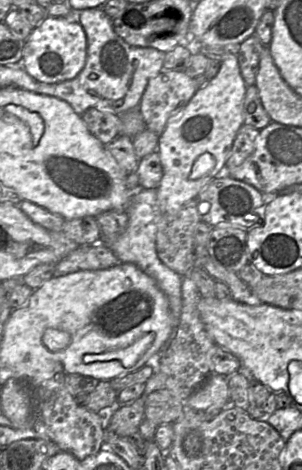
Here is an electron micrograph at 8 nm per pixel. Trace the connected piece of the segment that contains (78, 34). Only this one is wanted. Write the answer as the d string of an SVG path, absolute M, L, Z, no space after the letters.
M46 16L25 41L20 65L37 81L59 83L75 78L84 68L86 57L87 37L80 22Z

